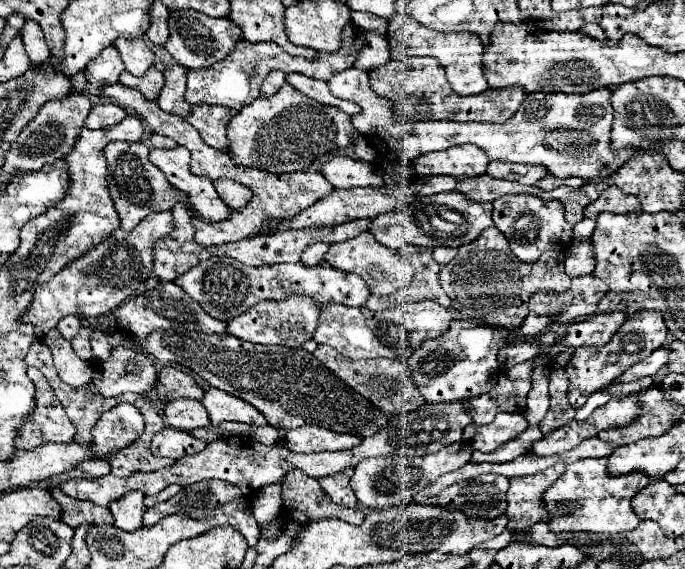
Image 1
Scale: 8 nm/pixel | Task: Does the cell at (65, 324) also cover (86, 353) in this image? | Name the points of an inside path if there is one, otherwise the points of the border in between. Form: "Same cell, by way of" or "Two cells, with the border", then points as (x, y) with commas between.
Two cells, with the border (70, 340), (73, 340), (77, 336), (77, 333), (79, 333), (79, 331), (82, 329), (81, 318)

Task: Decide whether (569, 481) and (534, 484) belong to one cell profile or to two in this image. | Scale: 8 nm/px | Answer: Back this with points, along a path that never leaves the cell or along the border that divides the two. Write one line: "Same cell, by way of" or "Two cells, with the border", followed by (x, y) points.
Two cells, with the border (548, 524), (550, 511), (547, 509), (546, 504), (544, 504), (544, 494), (560, 477), (563, 467)

